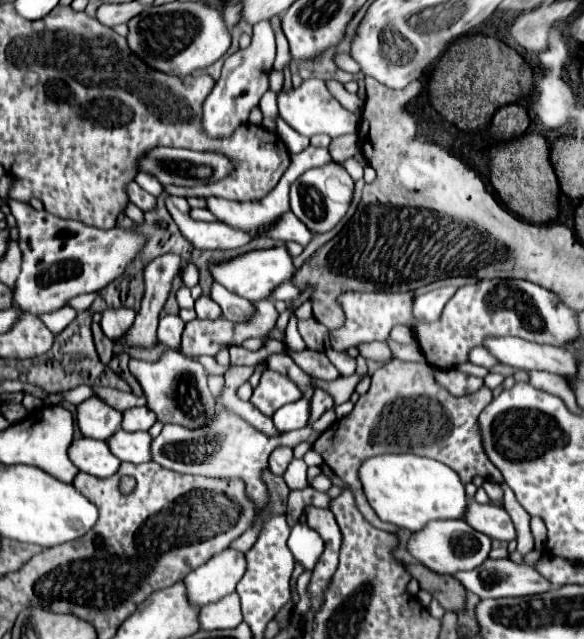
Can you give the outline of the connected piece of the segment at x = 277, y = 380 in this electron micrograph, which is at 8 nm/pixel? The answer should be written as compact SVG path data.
M265 370L259 386L253 390L251 404L255 404L255 408L261 410L265 416L273 416L277 408L295 402L299 398L301 392L289 378L285 378L279 372Z

